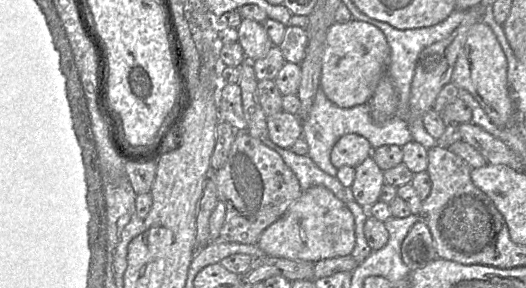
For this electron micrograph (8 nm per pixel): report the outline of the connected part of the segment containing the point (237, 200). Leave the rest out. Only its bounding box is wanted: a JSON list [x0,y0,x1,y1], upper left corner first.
[211,132,303,244]

